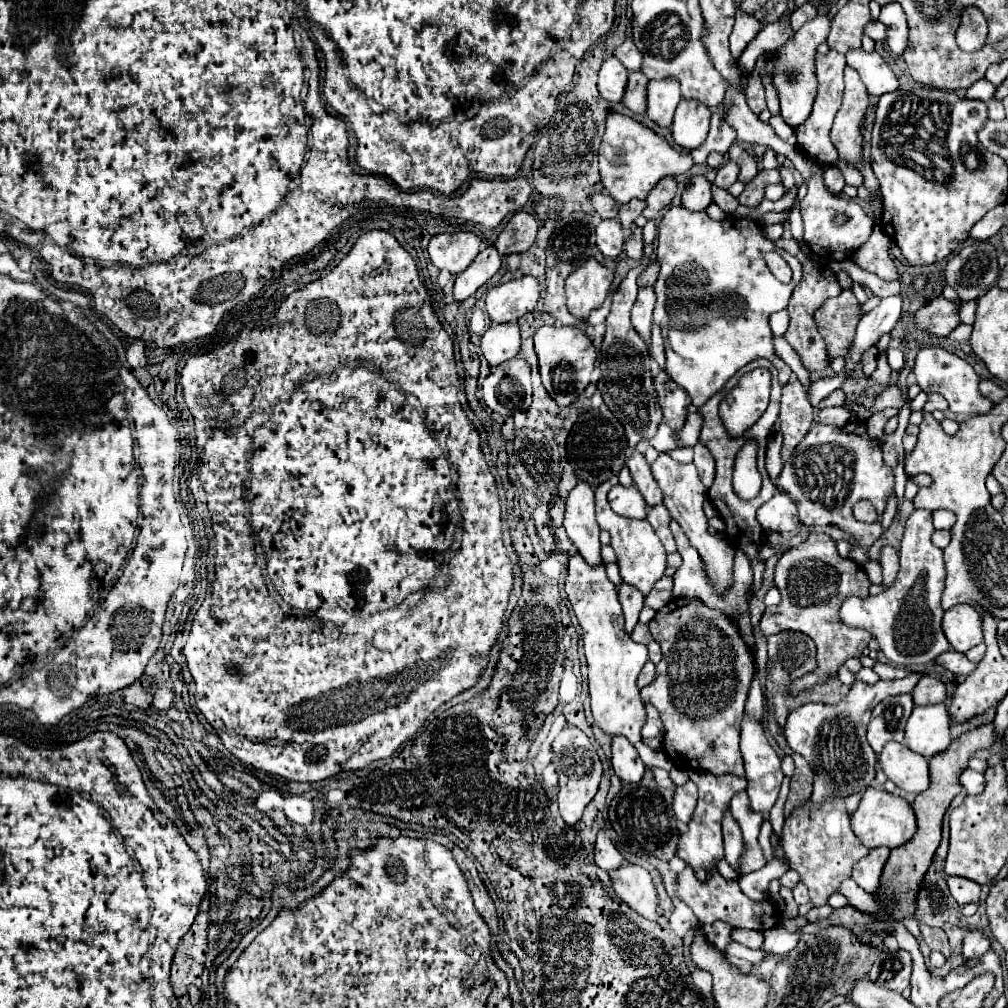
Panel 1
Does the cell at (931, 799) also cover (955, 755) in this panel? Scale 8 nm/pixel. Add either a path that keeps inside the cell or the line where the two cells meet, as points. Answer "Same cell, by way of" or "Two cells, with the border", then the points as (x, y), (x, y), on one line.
Same cell, by way of (943, 777)

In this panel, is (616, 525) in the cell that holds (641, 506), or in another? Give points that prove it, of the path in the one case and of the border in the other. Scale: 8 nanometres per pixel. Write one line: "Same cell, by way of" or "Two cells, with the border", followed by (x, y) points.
Two cells, with the border (619, 484), (615, 485), (608, 494), (611, 509), (617, 515), (627, 519), (646, 520)

